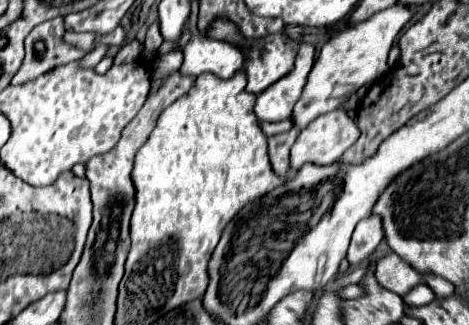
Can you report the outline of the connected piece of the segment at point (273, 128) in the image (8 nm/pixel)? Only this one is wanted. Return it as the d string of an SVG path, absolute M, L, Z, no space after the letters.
M283 120L283 122L278 123L261 122L262 130L265 130L265 134L267 134L267 136L287 132L291 126L293 126L293 122L291 122L291 120Z

